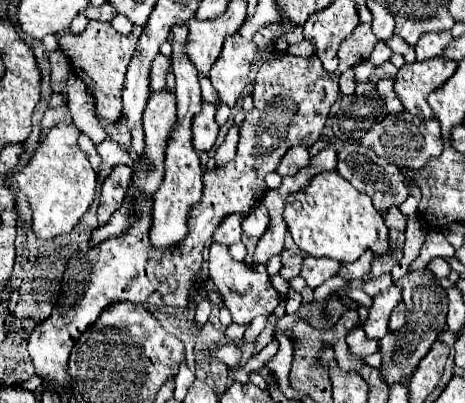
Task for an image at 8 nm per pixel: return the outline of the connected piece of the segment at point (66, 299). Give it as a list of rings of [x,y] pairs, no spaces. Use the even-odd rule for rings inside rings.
[[[359,24],[353,34],[339,48],[339,68],[325,72],[317,56],[299,58],[289,52],[277,52],[265,60],[255,78],[253,102],[255,110],[245,116],[239,128],[239,150],[235,160],[207,172],[207,186],[203,188],[201,202],[189,214],[189,234],[173,250],[157,250],[149,244],[151,226],[151,200],[139,196],[137,210],[141,218],[123,236],[105,240],[97,248],[75,252],[63,274],[61,296],[47,320],[37,324],[29,336],[27,352],[35,366],[37,376],[49,386],[65,386],[63,374],[69,374],[69,352],[79,336],[93,324],[101,310],[113,302],[129,300],[143,304],[151,292],[161,292],[167,306],[185,308],[195,286],[195,276],[201,272],[203,248],[211,240],[219,222],[233,212],[247,214],[253,204],[265,194],[265,176],[275,172],[283,154],[295,146],[313,146],[327,122],[329,110],[339,98],[339,74],[369,58],[377,44],[377,36],[371,32],[371,24]]]

